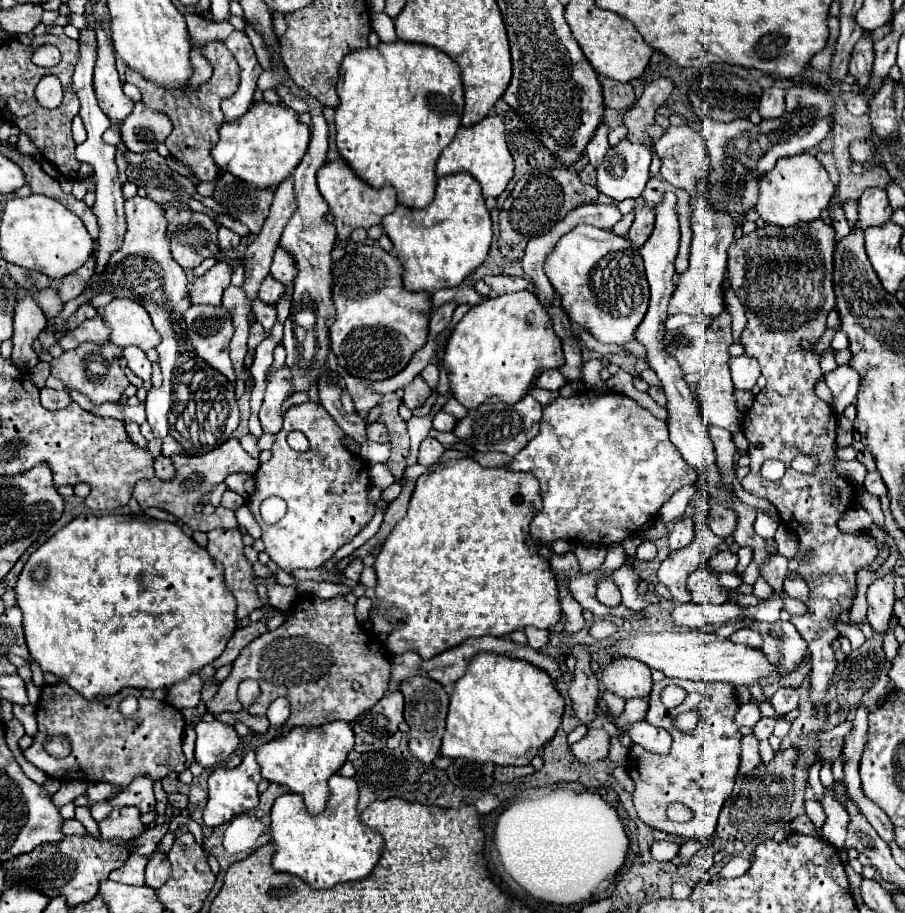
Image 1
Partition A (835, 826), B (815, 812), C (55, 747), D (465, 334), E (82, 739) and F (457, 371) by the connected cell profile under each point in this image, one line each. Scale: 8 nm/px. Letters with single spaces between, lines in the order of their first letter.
A
B
C
D F
E

